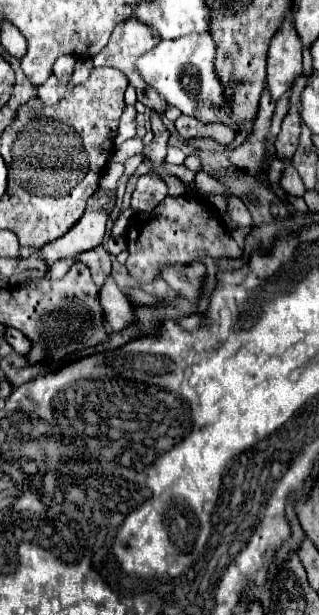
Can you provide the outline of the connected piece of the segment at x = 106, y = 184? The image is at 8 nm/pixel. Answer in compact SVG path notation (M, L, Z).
M122 164L108 166L106 172L100 178L100 190L108 192L110 196L114 196L116 194L116 186L118 186L118 178L122 176L122 172L124 172L124 166Z

